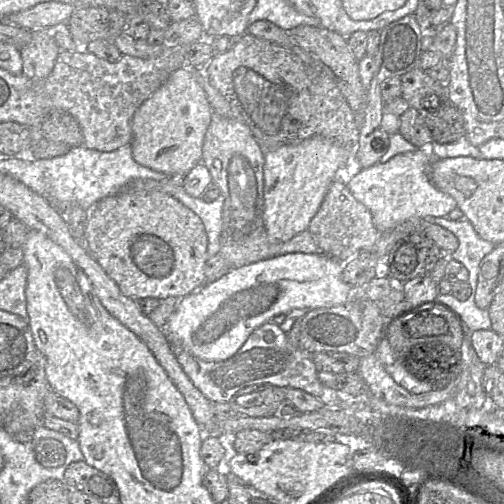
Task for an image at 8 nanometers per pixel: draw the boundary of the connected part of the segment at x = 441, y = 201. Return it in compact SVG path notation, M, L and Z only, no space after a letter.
M424 148L398 154L386 163L346 173L345 182L351 194L370 211L380 232L388 232L406 221L425 217L446 217L457 207L456 200L437 189L429 180L428 169L434 157Z

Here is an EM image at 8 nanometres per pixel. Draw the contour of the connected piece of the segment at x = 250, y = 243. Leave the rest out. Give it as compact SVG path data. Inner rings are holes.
M212 113L206 131L201 163L205 165L224 197L223 225L219 254L231 269L289 253L314 254L318 246L305 230L288 241L271 241L263 222L265 151L253 137L249 127L237 119Z

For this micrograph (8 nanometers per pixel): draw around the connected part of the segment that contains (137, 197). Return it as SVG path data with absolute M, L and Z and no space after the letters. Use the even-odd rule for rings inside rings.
M160 191L118 193L106 196L89 211L84 244L121 292L133 299L168 297L182 299L205 284L205 264L209 258L207 233L201 219L171 194Z

